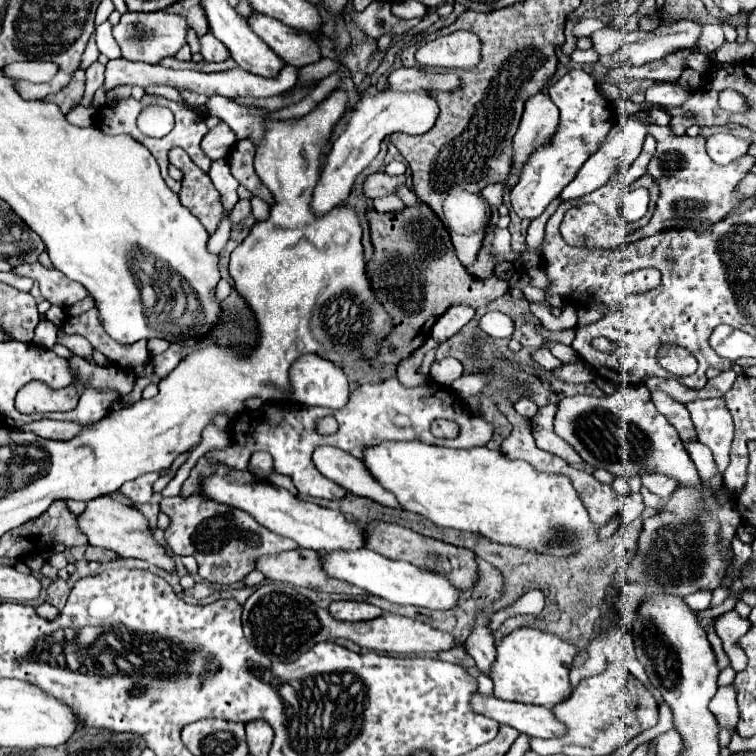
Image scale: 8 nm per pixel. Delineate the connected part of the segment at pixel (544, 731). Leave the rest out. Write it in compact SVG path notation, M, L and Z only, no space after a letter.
M478 692L472 696L472 708L488 718L494 718L498 724L512 726L518 732L528 734L528 736L560 738L566 734L566 726L560 720L556 720L550 708L506 702L494 696L486 698Z

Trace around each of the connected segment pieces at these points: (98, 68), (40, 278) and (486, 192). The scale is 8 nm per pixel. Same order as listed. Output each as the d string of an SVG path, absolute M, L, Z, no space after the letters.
M94 62L88 70L86 70L86 92L84 92L84 98L82 98L82 106L90 108L92 106L92 98L94 98L94 92L104 84L104 64L100 62Z
M40 262L18 264L12 272L16 272L18 276L28 276L28 278L36 280L40 284L42 296L50 304L56 304L60 308L70 308L74 302L78 302L84 296L88 296L86 288L82 288L82 284L68 280L58 270L44 268Z
M490 184L482 190L482 196L484 200L490 204L490 206L500 206L503 203L502 195L504 194L504 186L502 184Z

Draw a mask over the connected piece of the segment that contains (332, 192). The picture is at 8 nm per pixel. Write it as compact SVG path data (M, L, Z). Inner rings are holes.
M380 90L376 94L364 94L350 116L346 130L332 142L332 150L326 158L326 164L320 172L318 184L312 194L312 202L310 202L312 212L316 216L324 216L330 210L342 206L350 194L356 176L376 158L376 154L380 152L380 142L386 136L394 132L404 132L410 136L424 134L434 126L438 112L440 108L436 104L436 98L430 96L428 90L418 90L418 92Z

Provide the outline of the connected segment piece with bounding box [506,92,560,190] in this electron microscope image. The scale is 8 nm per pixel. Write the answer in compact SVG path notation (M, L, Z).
M534 94L524 108L520 128L514 136L512 144L512 154L514 154L514 164L510 172L510 180L506 182L506 190L512 190L522 174L522 168L528 160L528 156L538 150L544 144L550 144L554 134L558 132L558 108L554 102L544 94Z

